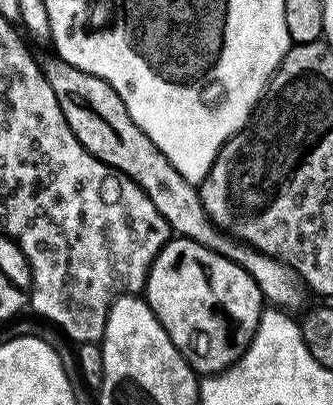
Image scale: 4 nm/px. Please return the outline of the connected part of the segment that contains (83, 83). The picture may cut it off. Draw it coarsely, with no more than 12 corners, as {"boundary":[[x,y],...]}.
{"boundary":[[55,54],[39,65],[74,138],[131,178],[177,237],[242,266],[269,305],[310,299],[293,268],[212,223],[197,185],[114,86]]}

